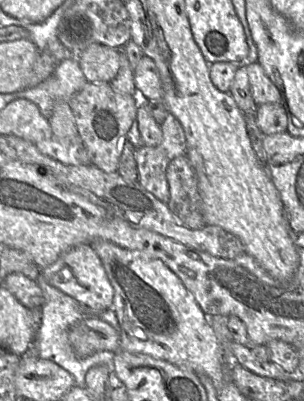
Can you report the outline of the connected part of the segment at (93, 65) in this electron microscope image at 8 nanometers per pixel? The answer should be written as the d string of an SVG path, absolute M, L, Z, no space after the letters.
M93 43L76 56L86 80L90 83L110 83L120 69L119 50Z

